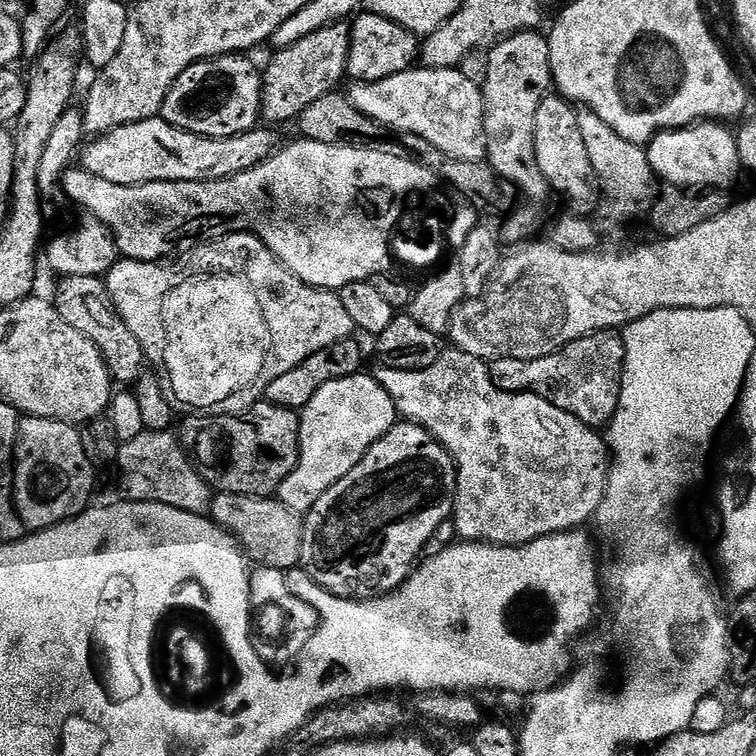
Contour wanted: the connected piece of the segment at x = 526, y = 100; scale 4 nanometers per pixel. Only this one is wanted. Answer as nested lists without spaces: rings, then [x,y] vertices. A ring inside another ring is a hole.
[[[536,30],[516,32],[501,44],[495,44],[487,53],[487,58],[490,70],[482,86],[488,151],[486,160],[505,185],[513,184],[532,203],[522,205],[505,222],[504,232],[502,228],[503,239],[516,244],[512,246],[520,246],[531,241],[535,237],[532,235],[540,228],[540,208],[536,204],[544,204],[550,197],[548,179],[546,174],[542,174],[542,166],[538,166],[534,146],[534,122],[538,118],[538,106],[542,106],[554,88],[548,37]]]

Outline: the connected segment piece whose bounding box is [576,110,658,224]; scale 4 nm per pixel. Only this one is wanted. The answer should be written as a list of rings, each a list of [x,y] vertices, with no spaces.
[[[587,110],[577,111],[578,130],[586,141],[586,151],[590,153],[590,162],[594,170],[602,177],[602,195],[598,200],[598,213],[604,220],[613,220],[624,224],[627,220],[636,220],[647,213],[652,201],[658,195],[658,177],[652,168],[647,151],[634,142],[626,142],[622,134],[614,134],[598,114]]]

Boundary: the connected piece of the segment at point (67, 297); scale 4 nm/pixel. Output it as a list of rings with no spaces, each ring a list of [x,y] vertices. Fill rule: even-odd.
[[[99,276],[94,278],[70,278],[63,277],[56,288],[54,303],[58,314],[62,314],[65,322],[70,322],[78,334],[86,334],[98,348],[105,363],[108,364],[108,373],[113,381],[120,386],[135,385],[140,373],[145,371],[146,361],[142,346],[138,346],[138,340],[130,330],[126,330],[126,322],[116,312],[112,299],[108,293],[108,285]]]

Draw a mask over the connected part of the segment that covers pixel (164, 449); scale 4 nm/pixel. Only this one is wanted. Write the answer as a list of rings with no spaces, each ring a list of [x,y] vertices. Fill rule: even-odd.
[[[147,431],[125,441],[116,463],[120,468],[120,494],[127,503],[152,503],[205,517],[211,511],[213,489],[200,476],[179,437],[173,431]]]

